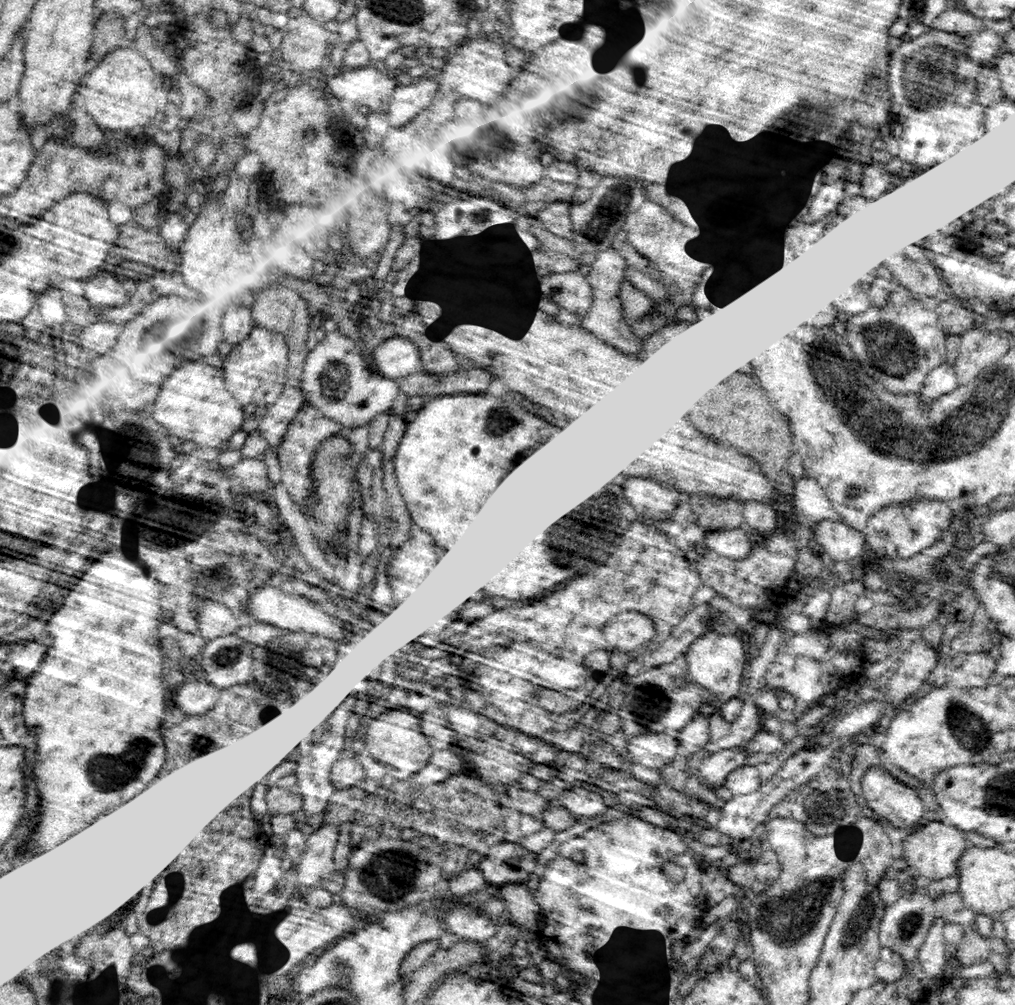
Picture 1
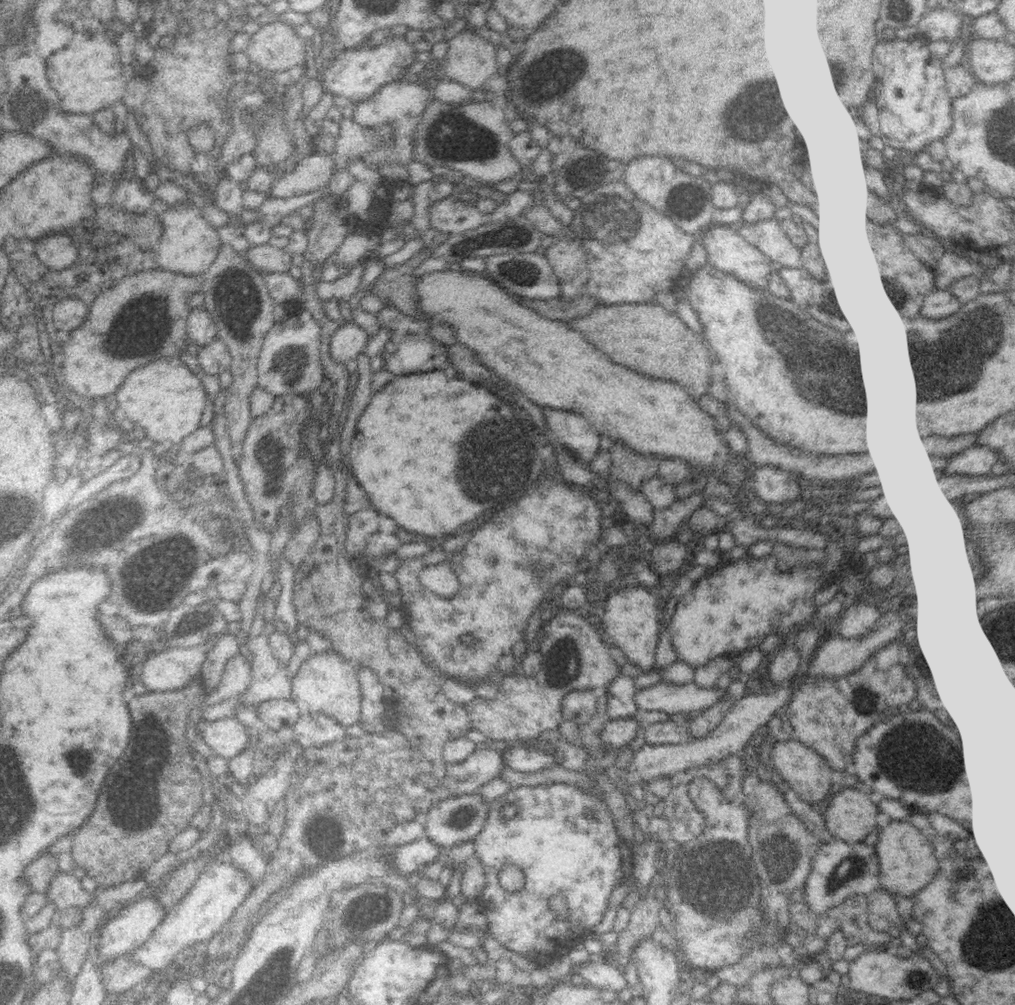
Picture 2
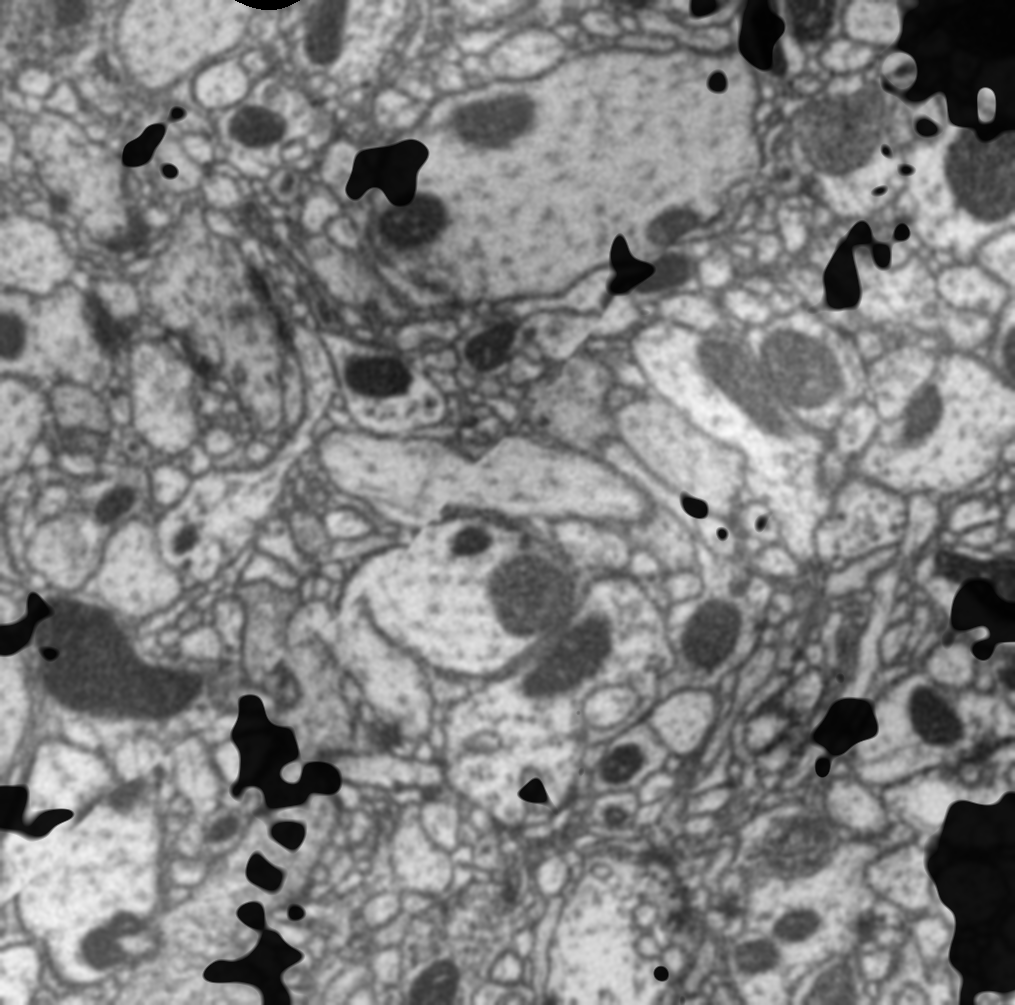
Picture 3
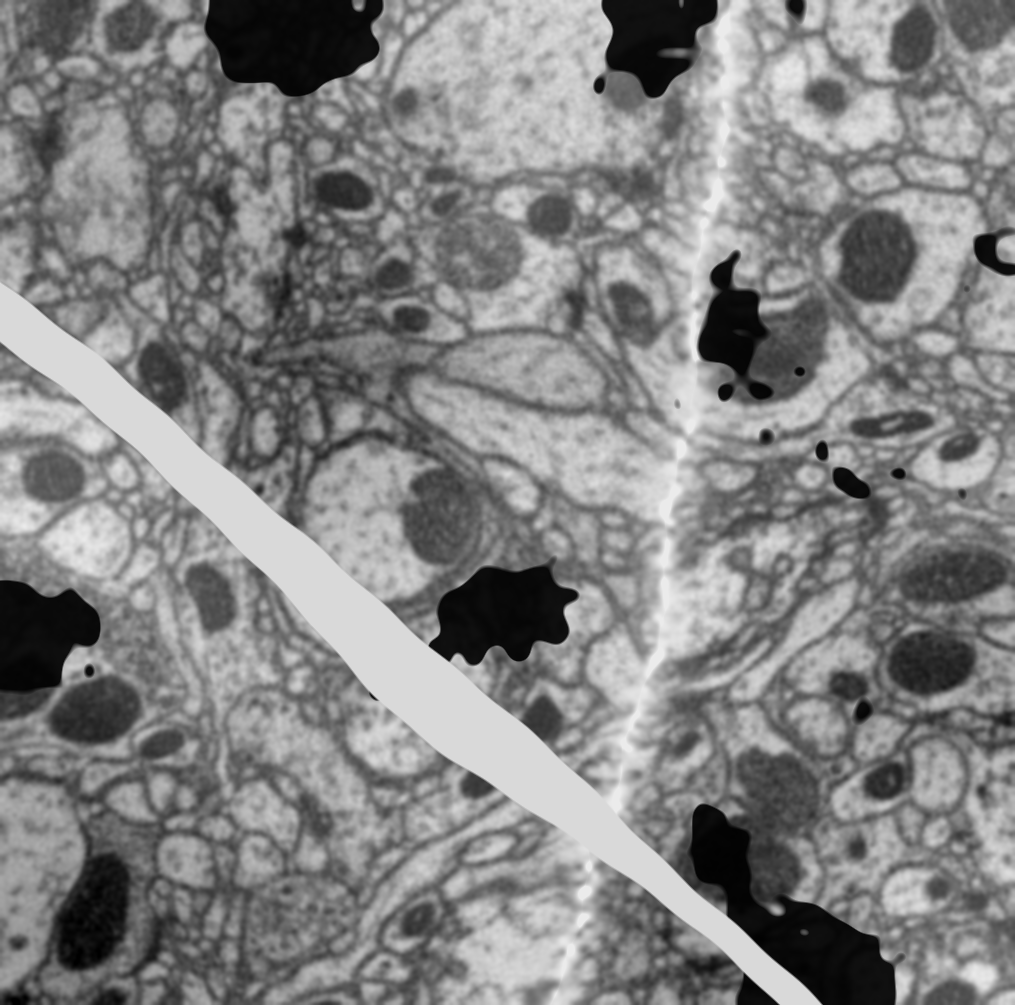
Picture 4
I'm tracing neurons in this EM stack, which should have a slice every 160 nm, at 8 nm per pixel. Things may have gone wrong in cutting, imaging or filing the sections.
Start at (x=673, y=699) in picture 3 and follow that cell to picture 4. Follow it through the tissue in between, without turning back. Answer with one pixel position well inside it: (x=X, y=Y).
(x=612, y=667)

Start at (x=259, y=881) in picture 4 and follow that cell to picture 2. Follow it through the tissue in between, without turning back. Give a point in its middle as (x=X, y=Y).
(x=312, y=730)

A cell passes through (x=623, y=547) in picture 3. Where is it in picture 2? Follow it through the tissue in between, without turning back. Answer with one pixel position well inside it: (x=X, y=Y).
(x=574, y=432)

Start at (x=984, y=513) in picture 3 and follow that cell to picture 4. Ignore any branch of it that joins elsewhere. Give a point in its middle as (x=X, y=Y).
(x=841, y=459)

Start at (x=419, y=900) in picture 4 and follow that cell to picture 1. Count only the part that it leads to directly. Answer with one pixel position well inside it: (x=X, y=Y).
(x=509, y=863)

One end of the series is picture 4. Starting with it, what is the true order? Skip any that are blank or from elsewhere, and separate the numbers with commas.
4, 2, 1, 3

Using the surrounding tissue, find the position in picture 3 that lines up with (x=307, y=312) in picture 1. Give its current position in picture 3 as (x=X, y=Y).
(x=245, y=490)

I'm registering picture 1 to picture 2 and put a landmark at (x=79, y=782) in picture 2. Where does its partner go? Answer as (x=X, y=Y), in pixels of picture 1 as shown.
(x=111, y=804)

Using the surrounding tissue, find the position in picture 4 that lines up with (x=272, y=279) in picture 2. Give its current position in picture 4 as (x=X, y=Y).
(x=193, y=357)

